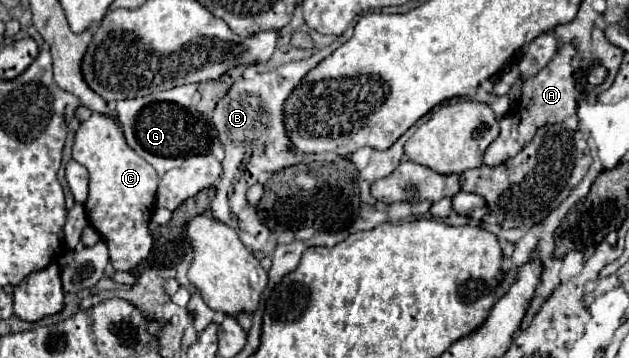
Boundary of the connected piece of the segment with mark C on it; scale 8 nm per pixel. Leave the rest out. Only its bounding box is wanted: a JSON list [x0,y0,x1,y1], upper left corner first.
[72,113,160,271]

